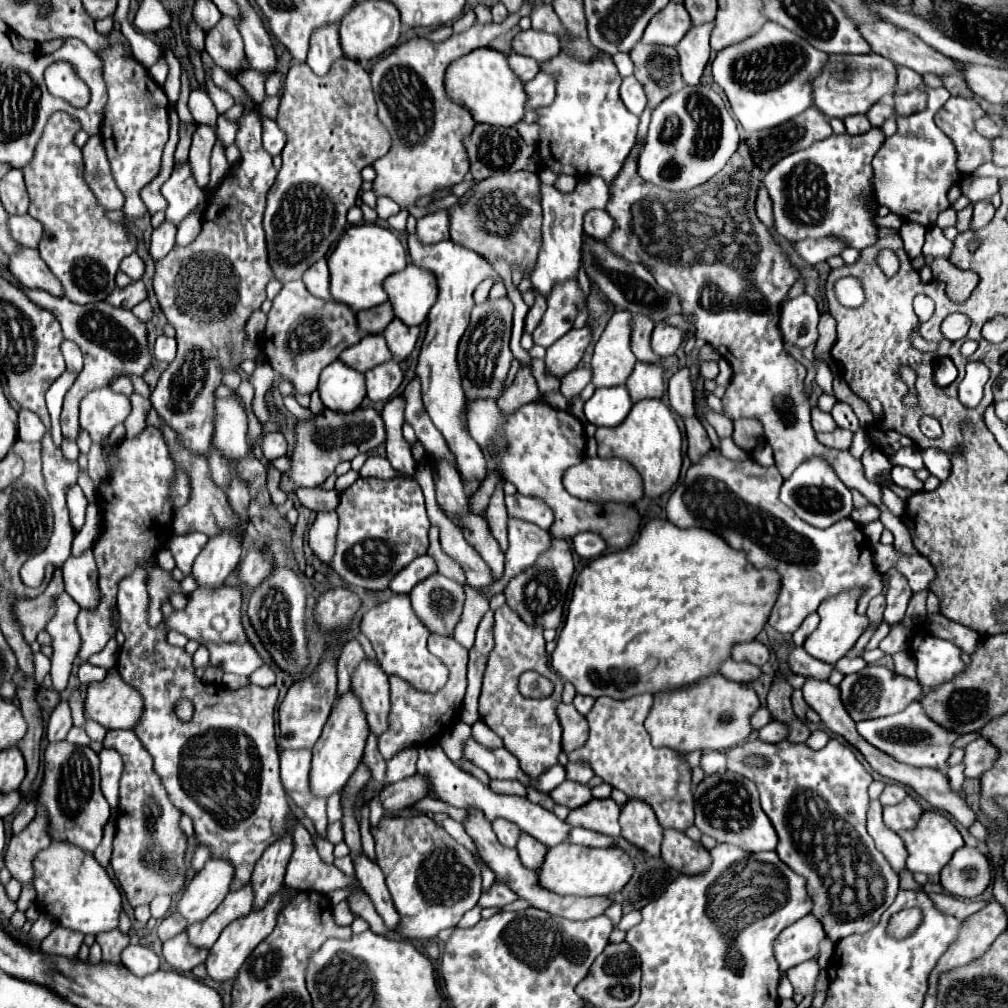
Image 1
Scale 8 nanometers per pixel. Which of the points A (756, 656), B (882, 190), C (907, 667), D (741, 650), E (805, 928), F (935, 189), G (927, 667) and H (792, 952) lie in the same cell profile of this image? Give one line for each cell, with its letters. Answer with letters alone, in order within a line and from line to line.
A D
B F
C
E H
G

